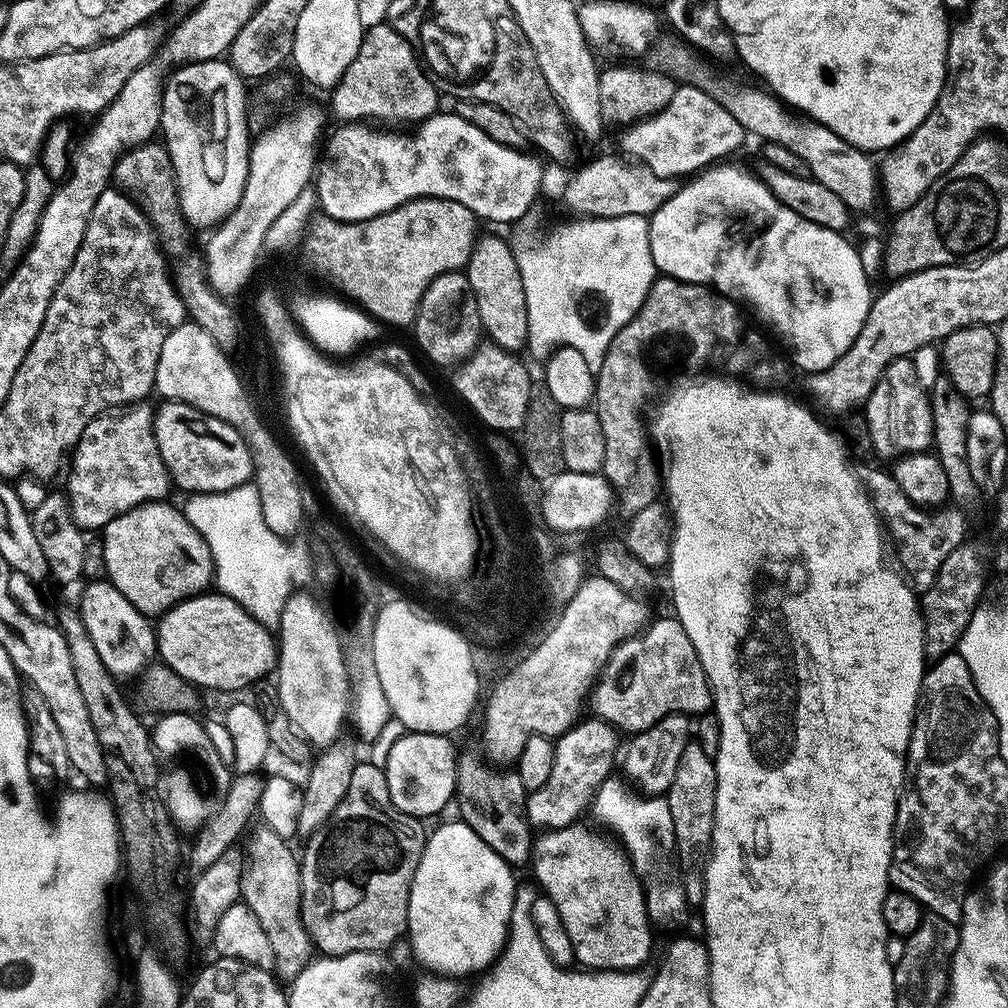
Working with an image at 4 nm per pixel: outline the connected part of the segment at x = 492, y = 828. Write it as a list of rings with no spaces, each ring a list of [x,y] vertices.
[[[461,759],[459,761],[456,769],[458,804],[460,800],[459,819],[468,824],[470,830],[474,830],[474,834],[478,834],[478,838],[482,838],[482,842],[486,842],[486,846],[490,846],[490,850],[494,850],[494,854],[501,856],[507,864],[513,866],[527,865],[533,855],[534,841],[534,832],[528,822],[529,793],[522,786],[522,778],[518,778],[518,774],[514,770],[493,770],[491,767],[488,768],[484,768],[478,760]]]

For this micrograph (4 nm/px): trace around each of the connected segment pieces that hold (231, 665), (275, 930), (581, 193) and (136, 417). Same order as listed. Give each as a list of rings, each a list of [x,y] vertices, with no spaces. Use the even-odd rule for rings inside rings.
[[[223,594],[191,596],[175,604],[158,620],[156,647],[159,659],[174,674],[186,678],[197,689],[236,692],[264,675],[278,664],[278,644],[273,633],[236,600]]]
[[[260,826],[246,847],[240,890],[240,900],[254,914],[254,918],[258,918],[258,926],[262,926],[274,950],[272,968],[275,975],[284,982],[295,980],[296,975],[314,959],[314,945],[302,922],[305,900],[300,881],[301,861],[296,852],[292,853],[290,845],[287,839],[279,837],[267,826]]]
[[[600,156],[585,168],[577,167],[575,169],[575,171],[577,170],[576,177],[564,188],[564,200],[573,208],[573,213],[579,214],[581,217],[600,217],[602,219],[618,218],[622,215],[640,215],[648,218],[658,210],[658,206],[662,206],[662,202],[666,202],[675,195],[678,189],[675,179],[654,174],[642,163],[633,162],[628,158],[623,159],[619,160],[616,156]]]
[[[141,402],[119,414],[95,416],[72,449],[66,495],[72,518],[81,530],[103,530],[114,518],[139,504],[160,502],[167,497],[164,495],[170,489],[170,477],[152,433],[154,412],[146,405]]]

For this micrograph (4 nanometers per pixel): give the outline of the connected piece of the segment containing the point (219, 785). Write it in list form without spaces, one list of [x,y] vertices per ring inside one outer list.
[[[189,712],[163,713],[157,720],[155,726],[151,727],[153,747],[157,753],[176,754],[178,752],[194,752],[197,758],[204,762],[214,780],[215,800],[205,798],[198,790],[191,774],[184,768],[176,768],[170,772],[163,771],[157,780],[156,791],[163,797],[164,804],[174,827],[181,833],[201,831],[212,818],[217,804],[221,804],[232,784],[234,777],[231,765],[222,758],[213,738],[197,719],[198,716]]]

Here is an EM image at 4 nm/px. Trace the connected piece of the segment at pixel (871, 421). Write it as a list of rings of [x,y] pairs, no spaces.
[[[906,356],[890,362],[882,374],[882,378],[874,386],[868,403],[863,405],[862,415],[870,426],[873,453],[884,460],[895,461],[897,458],[907,458],[915,452],[928,452],[933,447],[932,442],[932,410],[928,401],[929,389],[924,388],[914,370],[914,362]]]

